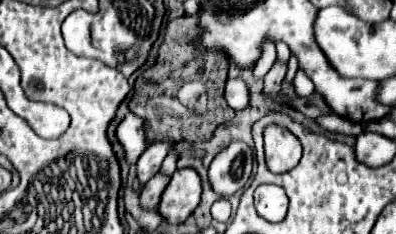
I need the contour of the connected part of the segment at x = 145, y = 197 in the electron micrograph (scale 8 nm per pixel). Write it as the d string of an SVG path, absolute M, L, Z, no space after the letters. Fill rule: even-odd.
M155 174L139 192L139 204L143 210L153 210L161 198L161 192L169 184L169 178L163 174Z

